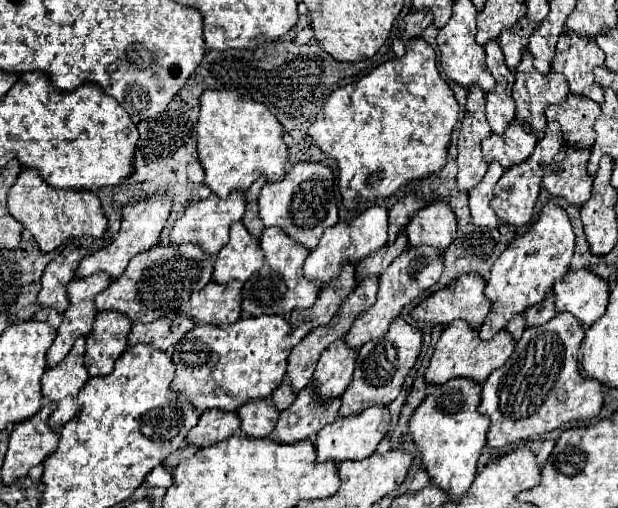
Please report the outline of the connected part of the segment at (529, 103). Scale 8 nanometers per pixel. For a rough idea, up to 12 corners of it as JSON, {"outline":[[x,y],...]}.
{"outline":[[524,50],[514,76],[516,120],[540,138],[544,110],[568,96],[554,70],[540,74]]}

